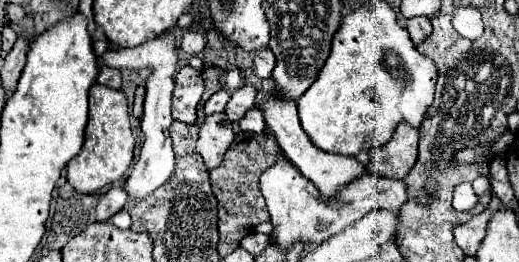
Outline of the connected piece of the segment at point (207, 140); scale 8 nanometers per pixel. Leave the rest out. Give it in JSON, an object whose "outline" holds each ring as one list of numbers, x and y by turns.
{"outline":[[211,114,205,118,199,130,197,152,203,156,205,166,209,170,217,168,223,162,223,156,231,146,233,138,235,138,235,132,225,114]]}

